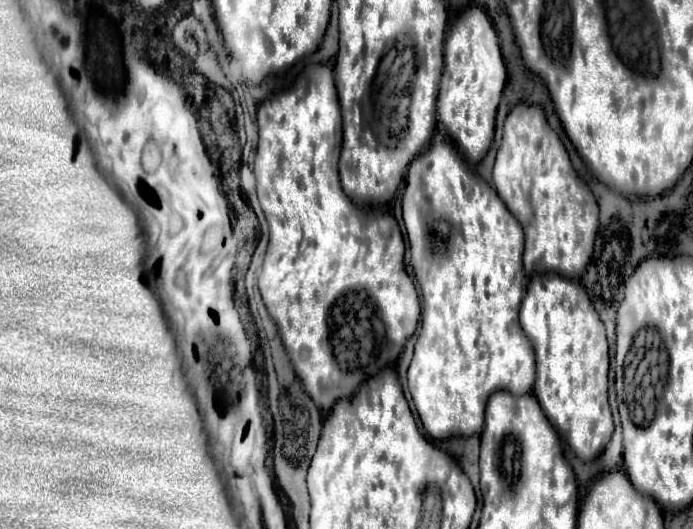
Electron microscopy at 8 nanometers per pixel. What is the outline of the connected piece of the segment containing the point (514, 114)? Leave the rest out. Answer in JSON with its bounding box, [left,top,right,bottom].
[493,102,599,278]

